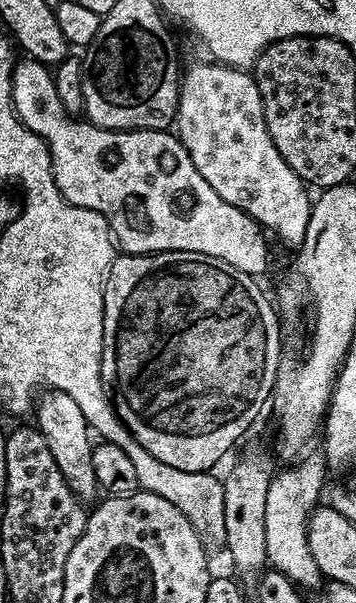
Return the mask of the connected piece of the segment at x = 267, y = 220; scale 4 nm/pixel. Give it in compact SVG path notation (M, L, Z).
M216 60L193 62L184 67L180 75L181 91L177 101L175 133L181 139L183 148L187 148L187 156L191 156L191 164L199 168L199 176L227 200L227 204L235 204L247 216L251 216L258 226L266 231L274 230L290 248L301 245L307 232L311 194L306 183L289 167L287 160L275 148L265 123L263 112L263 96L259 96L257 81L252 73L236 66L222 66Z

